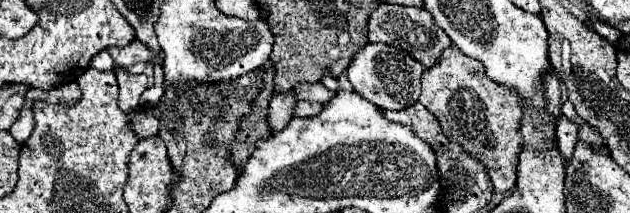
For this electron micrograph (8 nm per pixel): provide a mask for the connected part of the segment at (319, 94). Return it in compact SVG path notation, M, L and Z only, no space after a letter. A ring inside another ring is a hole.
M321 82L297 84L297 86L293 86L293 92L295 92L297 100L309 100L309 102L319 102L319 104L325 104L333 98L333 92L327 90Z

